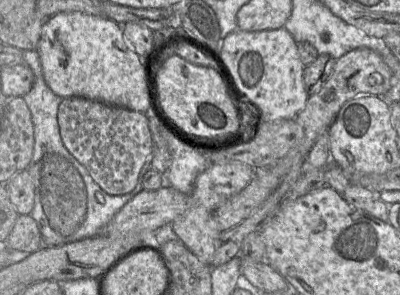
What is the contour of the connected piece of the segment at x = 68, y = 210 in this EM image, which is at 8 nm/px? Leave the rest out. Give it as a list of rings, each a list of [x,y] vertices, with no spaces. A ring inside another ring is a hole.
[[[24,50],[22,59],[35,76],[32,88],[23,96],[31,112],[35,139],[33,157],[25,169],[31,175],[35,189],[34,207],[29,215],[37,222],[45,247],[95,237],[127,202],[144,190],[144,175],[138,178],[135,188],[129,193],[106,193],[63,144],[58,124],[58,109],[63,98],[46,84],[37,50]]]

